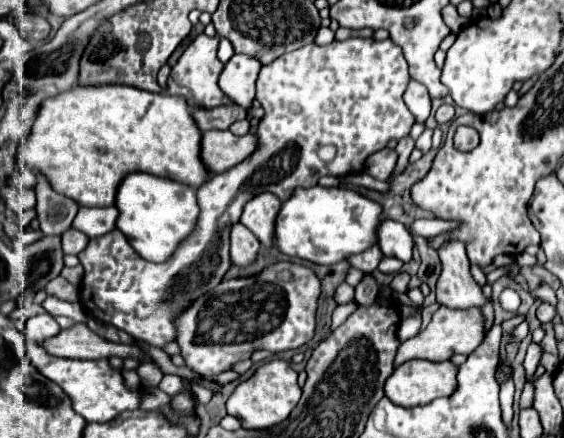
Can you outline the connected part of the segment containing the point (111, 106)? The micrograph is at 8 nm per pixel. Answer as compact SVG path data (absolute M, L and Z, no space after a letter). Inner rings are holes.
M74 86L70 92L62 92L62 96L42 102L26 142L18 148L18 166L28 164L30 168L42 172L56 192L76 200L80 206L106 208L114 206L120 182L134 172L148 172L160 178L178 180L192 188L206 184L212 174L200 154L202 130L192 120L192 112L184 96L168 96L164 92L152 94L132 86Z

